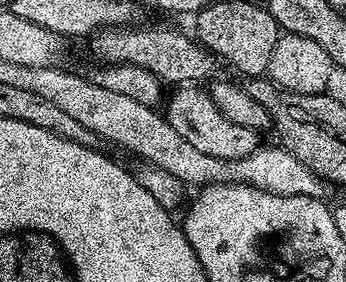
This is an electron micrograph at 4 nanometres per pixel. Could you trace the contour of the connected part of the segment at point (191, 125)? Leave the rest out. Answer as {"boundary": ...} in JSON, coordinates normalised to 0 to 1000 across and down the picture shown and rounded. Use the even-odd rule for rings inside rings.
{"boundary":[[[520,301],[500,323],[509,326],[500,337],[494,326],[471,369],[468,404],[488,443],[526,482],[526,500],[549,500],[549,514],[561,514],[572,543],[633,564],[697,564],[757,518],[754,468],[711,457],[711,443],[676,443],[676,429],[665,429],[665,415],[653,415],[618,372],[610,333],[592,312],[587,323],[578,301]]]}

